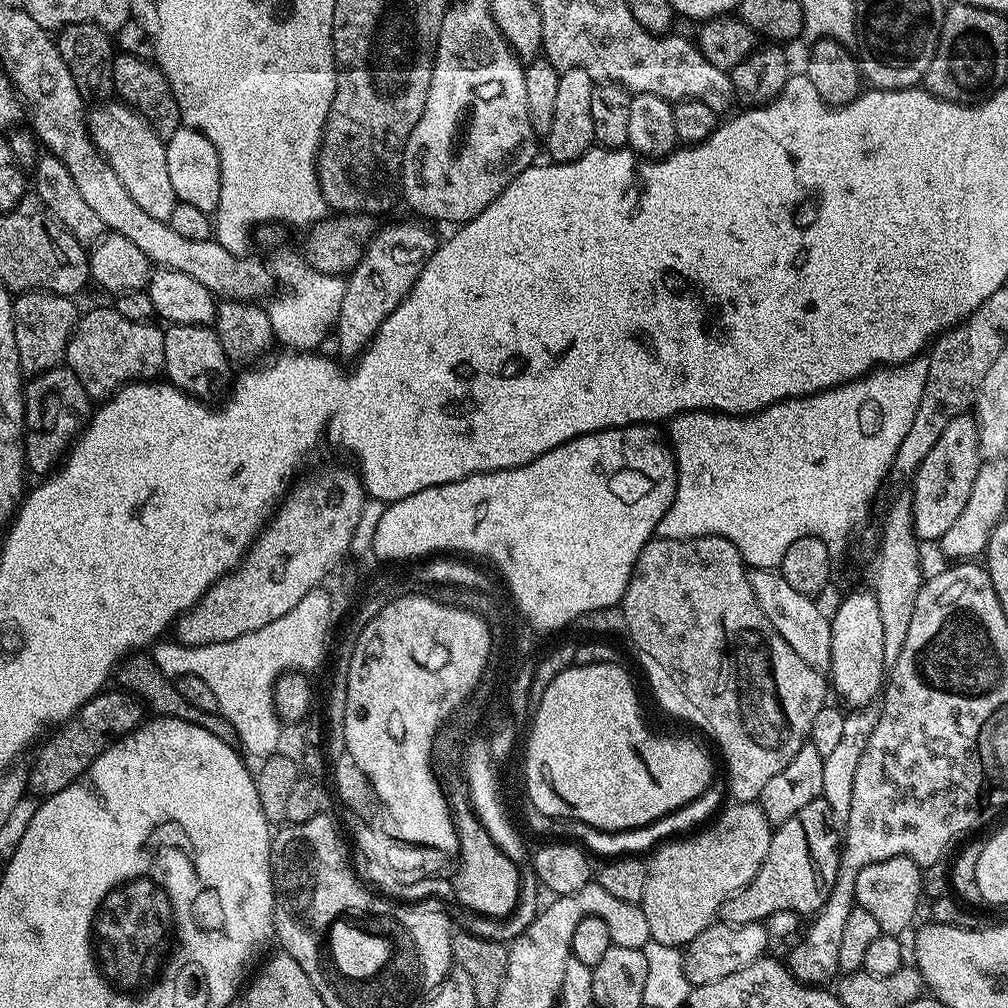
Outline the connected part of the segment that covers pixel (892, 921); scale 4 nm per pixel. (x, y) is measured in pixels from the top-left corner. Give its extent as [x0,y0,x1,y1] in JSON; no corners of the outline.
[856,856,924,936]

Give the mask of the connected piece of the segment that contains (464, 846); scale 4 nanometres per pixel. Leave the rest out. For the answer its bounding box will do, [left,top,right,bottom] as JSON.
[454,804,521,917]

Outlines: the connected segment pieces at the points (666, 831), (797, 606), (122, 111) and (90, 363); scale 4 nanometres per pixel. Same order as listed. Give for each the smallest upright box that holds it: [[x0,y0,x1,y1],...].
[[528,782,726,858],[749,570,832,670],[86,102,178,220],[64,306,165,398]]

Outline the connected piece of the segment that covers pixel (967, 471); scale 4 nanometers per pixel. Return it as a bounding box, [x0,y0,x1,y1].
[911,418,982,541]

